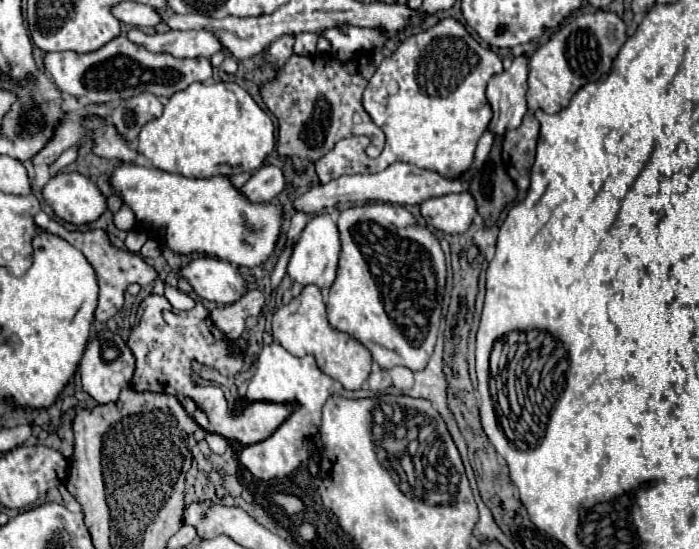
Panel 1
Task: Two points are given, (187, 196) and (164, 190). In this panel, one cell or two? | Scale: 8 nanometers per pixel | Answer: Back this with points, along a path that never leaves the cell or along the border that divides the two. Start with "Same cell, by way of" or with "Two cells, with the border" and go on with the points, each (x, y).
Same cell, by way of (172, 186)

